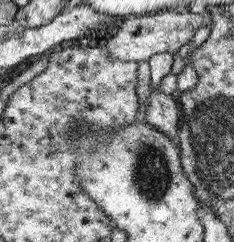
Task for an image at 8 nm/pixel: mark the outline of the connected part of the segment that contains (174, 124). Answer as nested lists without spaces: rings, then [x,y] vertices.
[[[152,88],[149,109],[143,116],[149,125],[156,126],[161,133],[167,133],[177,140],[179,132],[179,104],[176,95],[165,95],[158,88]]]

